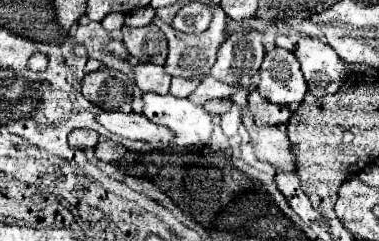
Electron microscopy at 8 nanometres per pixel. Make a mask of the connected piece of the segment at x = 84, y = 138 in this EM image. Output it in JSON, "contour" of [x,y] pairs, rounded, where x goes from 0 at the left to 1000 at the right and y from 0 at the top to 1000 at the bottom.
{"contour":[[[193,539],[182,556],[182,606],[187,614],[208,614],[208,622],[230,622],[245,614],[261,581],[261,556],[251,539]]]}

